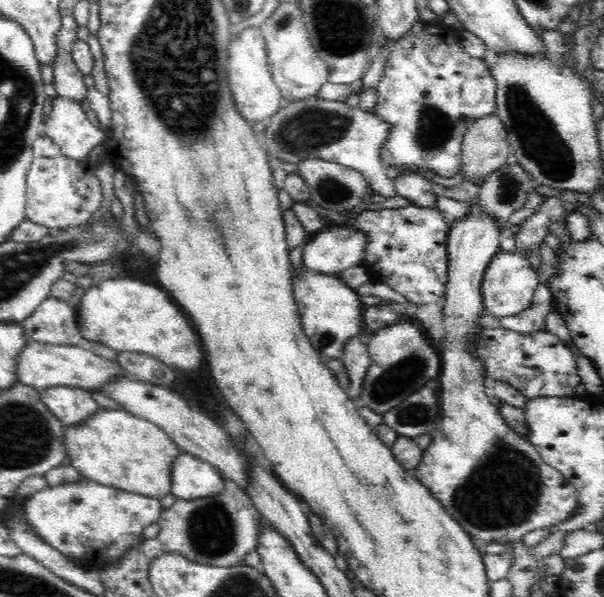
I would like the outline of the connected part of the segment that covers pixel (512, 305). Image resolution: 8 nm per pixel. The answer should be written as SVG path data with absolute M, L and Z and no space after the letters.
M499 249L486 270L481 288L485 314L500 319L518 315L531 308L535 290L539 286L539 278L527 257L521 255L521 251L516 249L510 252Z

